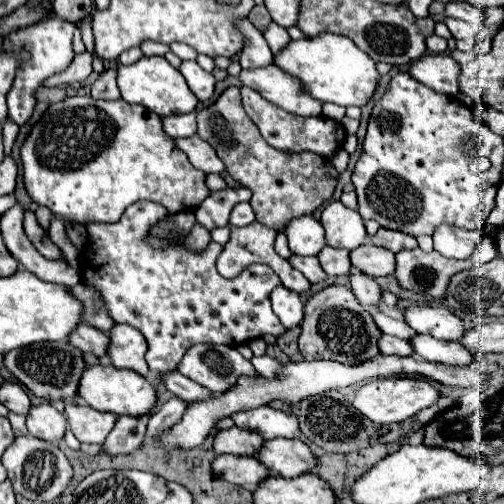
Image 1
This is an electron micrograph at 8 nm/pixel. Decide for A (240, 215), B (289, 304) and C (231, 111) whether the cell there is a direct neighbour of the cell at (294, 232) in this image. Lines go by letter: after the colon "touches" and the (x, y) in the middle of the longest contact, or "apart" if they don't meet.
A: apart
B: apart
C: touches (295, 217)

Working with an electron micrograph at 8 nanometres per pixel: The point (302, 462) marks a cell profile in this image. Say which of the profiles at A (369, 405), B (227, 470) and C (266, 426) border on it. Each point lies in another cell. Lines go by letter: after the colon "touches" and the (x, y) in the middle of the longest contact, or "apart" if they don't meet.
A: apart
B: touches (263, 464)
C: touches (281, 436)

